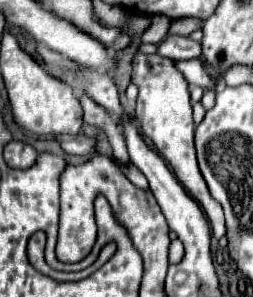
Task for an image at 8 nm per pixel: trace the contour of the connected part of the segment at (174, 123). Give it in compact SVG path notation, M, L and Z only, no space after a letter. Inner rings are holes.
M137 52L133 56L131 82L139 88L135 114L137 114L137 120L139 120L139 126L141 126L143 134L147 138L151 138L151 142L155 144L159 154L165 158L165 162L175 172L177 180L183 184L183 188L187 188L187 192L203 208L203 212L205 212L205 216L211 224L213 236L219 240L221 236L225 236L225 218L223 218L221 204L209 194L209 190L205 186L205 180L203 180L203 176L199 172L199 166L197 166L195 146L193 146L195 124L193 124L193 110L191 110L191 102L189 102L187 80L177 70L173 60L161 58L159 54L149 54L147 56L147 54Z

